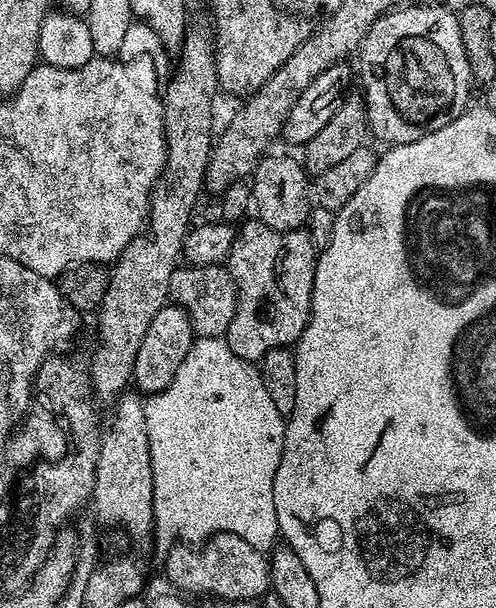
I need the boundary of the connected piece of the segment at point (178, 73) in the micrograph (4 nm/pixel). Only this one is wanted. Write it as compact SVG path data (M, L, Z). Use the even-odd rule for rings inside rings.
M195 26L184 32L184 66L177 70L175 67L163 87L164 139L168 141L168 151L164 173L152 190L152 207L148 209L146 229L125 248L111 267L106 296L98 311L100 347L90 365L90 381L101 403L111 403L129 389L134 360L138 360L138 348L142 348L142 336L146 336L150 320L158 316L162 307L169 305L172 273L181 265L184 241L188 239L194 222L192 209L204 190L204 173L208 171L208 159L212 157L214 145L212 105L220 90L220 78L216 75L213 35Z

